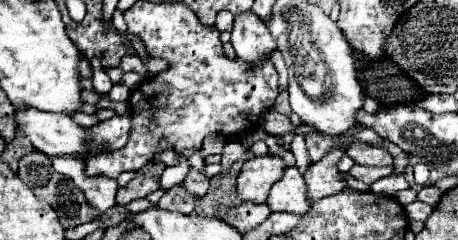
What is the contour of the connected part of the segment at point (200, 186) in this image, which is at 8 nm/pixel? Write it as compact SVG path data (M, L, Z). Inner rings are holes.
M190 171L186 175L186 179L180 183L180 187L184 187L188 193L192 193L194 197L202 197L208 191L208 179L204 177L204 171Z

